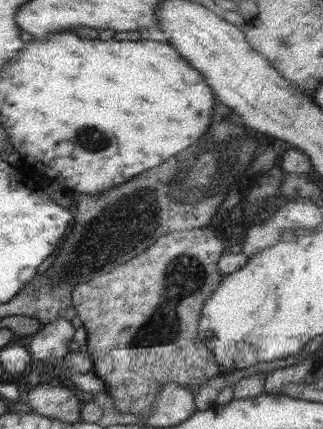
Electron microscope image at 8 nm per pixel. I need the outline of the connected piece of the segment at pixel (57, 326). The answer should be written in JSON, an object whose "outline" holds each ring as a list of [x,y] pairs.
{"outline":[[[57,318],[42,326],[41,330],[32,336],[31,343],[26,348],[31,358],[52,364],[52,360],[61,360],[69,352],[69,342],[75,329],[70,321]]]}

